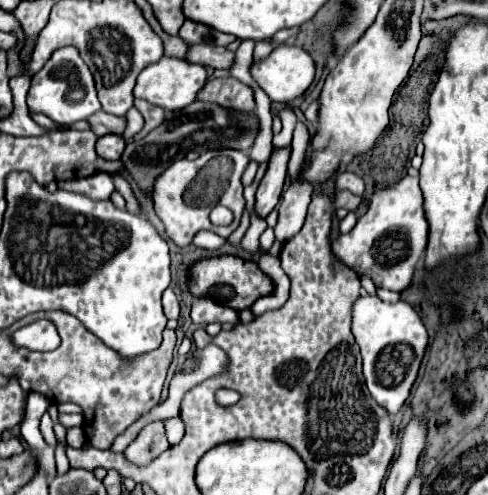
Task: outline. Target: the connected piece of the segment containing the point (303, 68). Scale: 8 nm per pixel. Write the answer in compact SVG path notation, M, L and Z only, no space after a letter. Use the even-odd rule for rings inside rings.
M280 44L272 50L272 54L266 60L262 60L260 64L254 64L250 68L250 72L252 72L252 78L258 82L258 86L272 98L272 102L290 104L296 98L300 98L310 88L310 84L314 82L316 64L304 48Z

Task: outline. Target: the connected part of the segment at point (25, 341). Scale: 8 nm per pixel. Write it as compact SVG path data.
M36 320L10 336L12 344L28 350L56 350L60 346L60 336L50 320Z

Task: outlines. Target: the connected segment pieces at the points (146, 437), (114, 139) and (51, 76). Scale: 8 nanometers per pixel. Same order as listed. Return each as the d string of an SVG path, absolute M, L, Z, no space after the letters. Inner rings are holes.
M152 422L142 428L138 438L124 450L124 454L128 454L128 460L134 464L148 464L148 460L154 460L168 446L164 422Z
M106 134L106 136L100 136L98 142L96 142L96 152L100 156L104 156L106 160L118 160L124 152L124 138L120 134Z
M76 48L56 50L44 64L44 68L32 78L32 86L28 92L28 108L30 112L44 114L60 124L74 124L78 120L88 120L94 112L98 112L100 104L92 72L84 64Z

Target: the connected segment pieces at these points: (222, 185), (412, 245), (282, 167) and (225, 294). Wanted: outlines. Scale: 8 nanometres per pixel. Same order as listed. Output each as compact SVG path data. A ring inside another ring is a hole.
M210 150L200 154L196 160L186 160L186 158L176 160L154 180L152 186L154 212L164 222L166 232L172 234L172 240L178 246L188 246L192 242L192 236L198 230L212 230L222 238L226 238L238 228L246 204L242 196L242 184L240 184L246 164L248 158L240 150ZM216 204L222 204L232 210L234 214L232 224L216 226L210 222L208 214Z
M404 176L400 182L380 188L372 194L366 212L358 218L352 232L332 242L332 254L342 266L352 268L358 276L370 276L376 288L404 292L412 286L414 268L426 250L428 224L422 212L422 192L418 178Z
M282 148L282 150L274 150L270 156L270 166L260 182L260 188L256 192L256 204L254 204L254 212L258 218L266 218L274 206L280 200L280 192L284 188L284 180L286 180L286 164L290 158L290 148Z
M220 254L212 258L200 258L196 260L190 270L188 270L188 290L196 298L210 298L216 304L234 308L234 310L244 310L250 308L260 296L266 296L272 292L272 282L270 278L258 268L254 262L244 262L234 254Z

